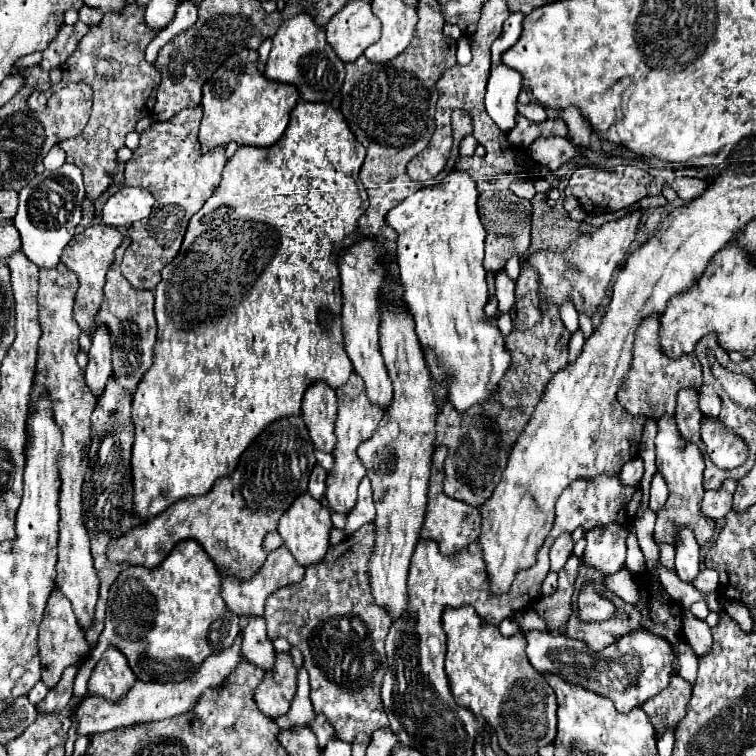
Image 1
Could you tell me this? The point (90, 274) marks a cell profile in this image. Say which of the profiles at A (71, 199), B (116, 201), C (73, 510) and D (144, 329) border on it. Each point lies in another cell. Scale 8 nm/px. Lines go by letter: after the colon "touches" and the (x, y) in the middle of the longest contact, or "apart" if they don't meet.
A: touches (65, 246)
B: touches (110, 225)
C: touches (75, 294)
D: touches (105, 280)

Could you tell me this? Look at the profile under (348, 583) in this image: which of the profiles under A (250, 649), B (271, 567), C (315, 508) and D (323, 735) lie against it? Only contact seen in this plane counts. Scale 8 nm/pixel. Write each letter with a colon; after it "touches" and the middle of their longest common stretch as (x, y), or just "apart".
A: touches (266, 629)
B: touches (282, 587)
C: touches (321, 560)
D: touches (329, 723)

